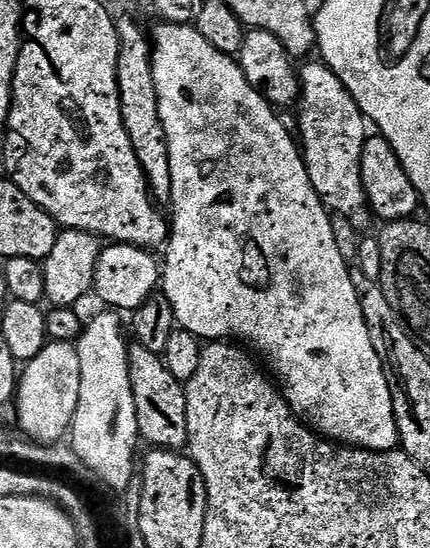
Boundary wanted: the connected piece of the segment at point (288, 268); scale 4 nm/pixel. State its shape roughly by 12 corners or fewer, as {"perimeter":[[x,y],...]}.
{"perimeter":[[196,26],[151,31],[178,328],[398,446],[330,210]]}

